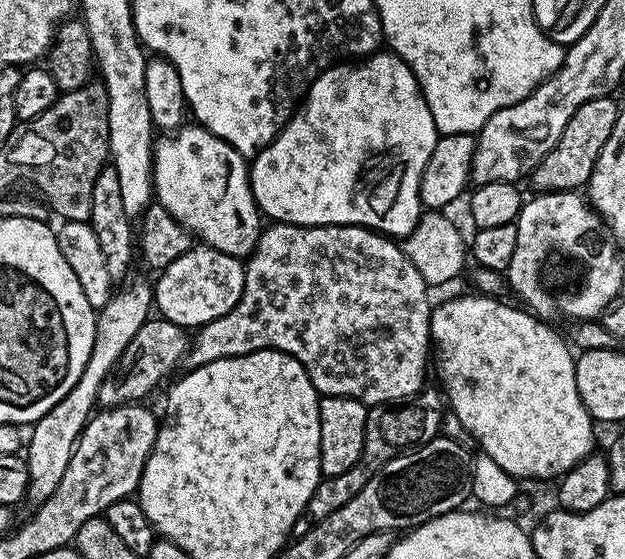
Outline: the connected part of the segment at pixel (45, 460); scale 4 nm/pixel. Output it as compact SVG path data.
M149 281L147 283L129 282L125 283L127 286L123 290L115 289L111 293L108 304L104 304L104 308L97 311L94 319L92 352L72 392L68 392L68 396L64 396L64 400L60 400L60 404L56 404L52 412L48 412L41 420L29 427L30 434L28 430L28 441L24 446L24 461L30 477L28 498L29 501L32 500L31 503L37 504L48 500L48 496L56 492L60 479L64 477L64 471L68 469L68 460L72 460L74 445L78 443L82 429L90 421L98 406L100 384L104 384L104 380L110 375L114 365L118 363L118 357L122 355L124 348L128 348L132 336L140 332L140 324L144 324L146 319L151 317L154 306L154 292L151 283Z

